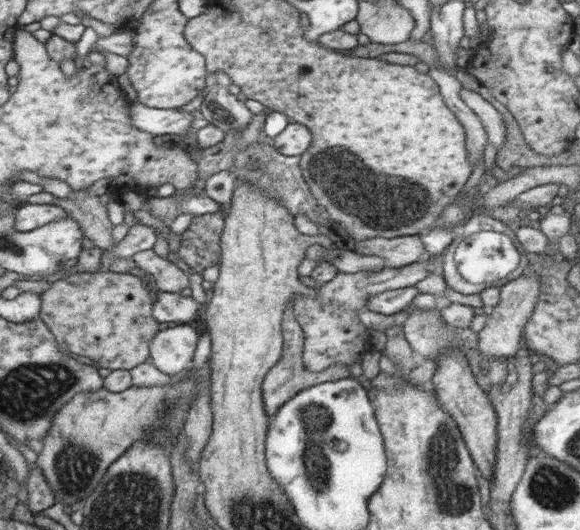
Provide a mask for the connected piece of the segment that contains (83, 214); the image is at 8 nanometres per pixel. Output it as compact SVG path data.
M71 190L68 199L41 191L25 198L28 204L50 204L63 210L69 209L70 217L76 219L84 233L84 238L91 240L94 246L105 250L115 248L113 239L114 225L109 220L106 205L100 202L100 196L83 190Z

